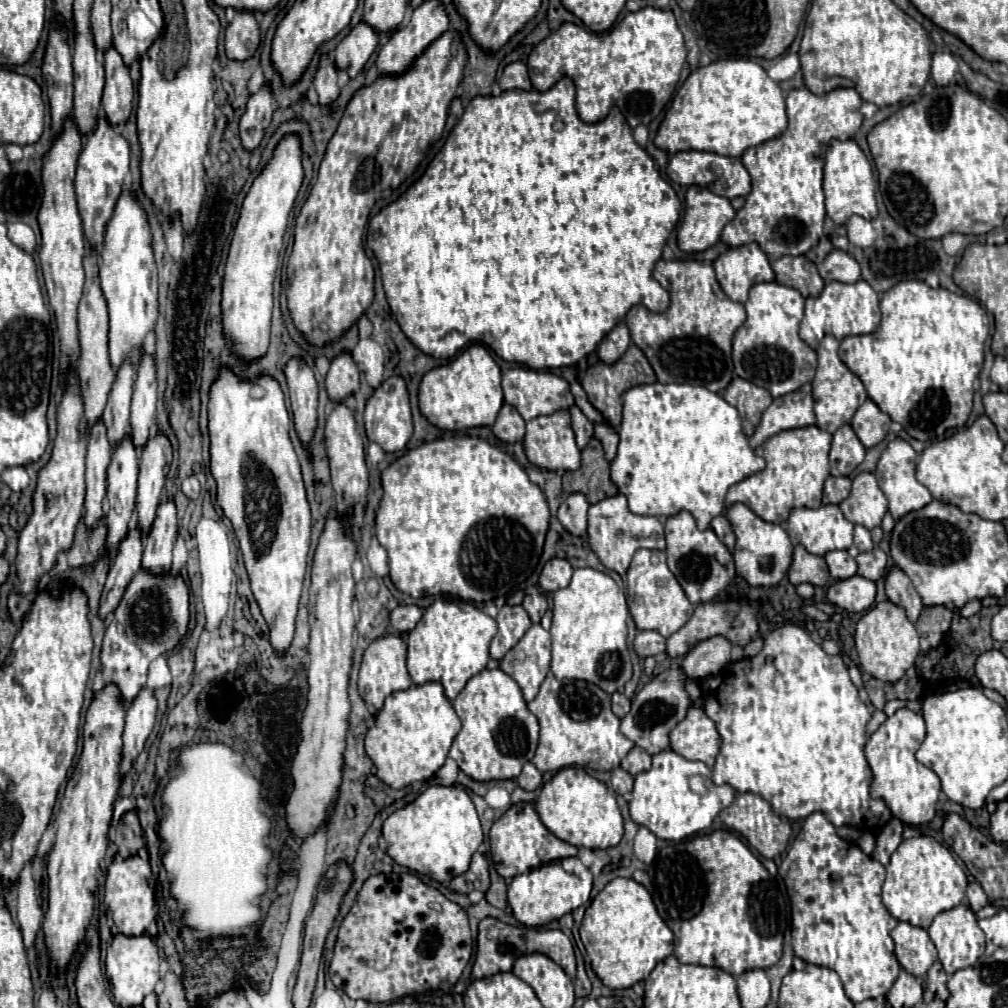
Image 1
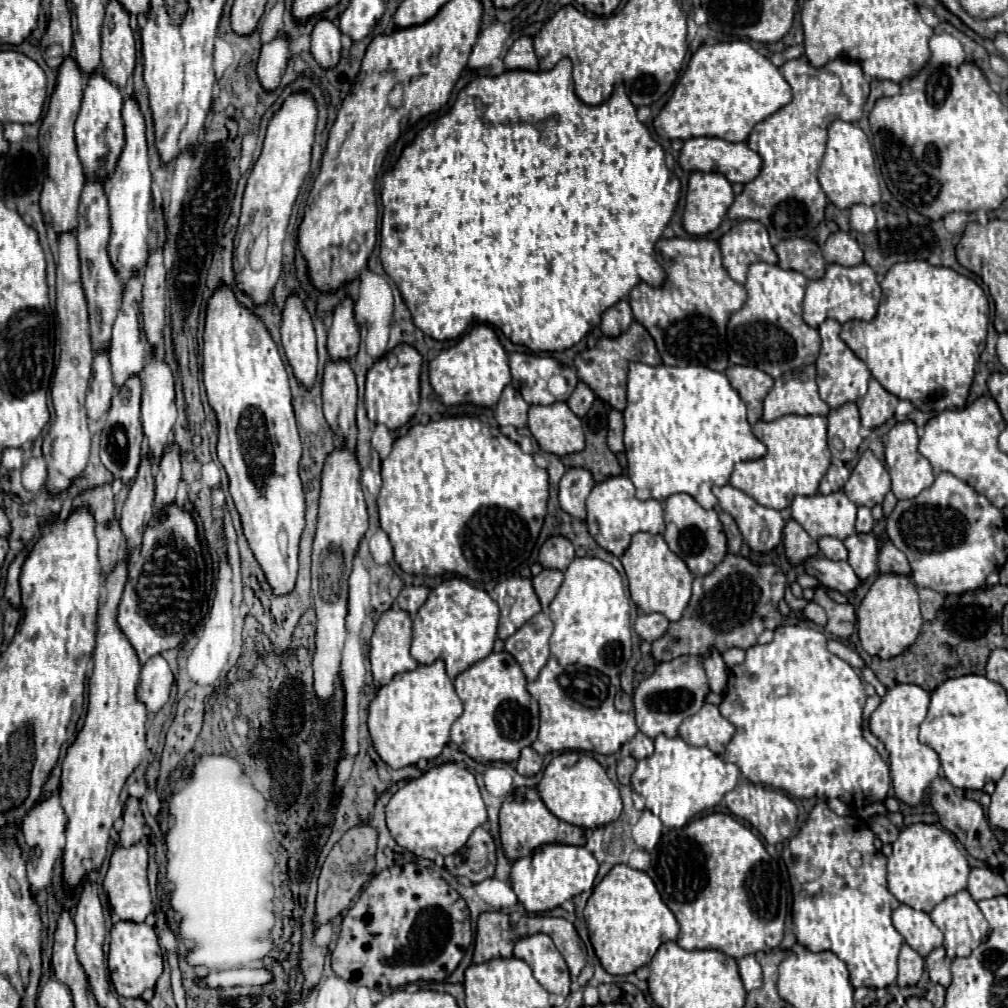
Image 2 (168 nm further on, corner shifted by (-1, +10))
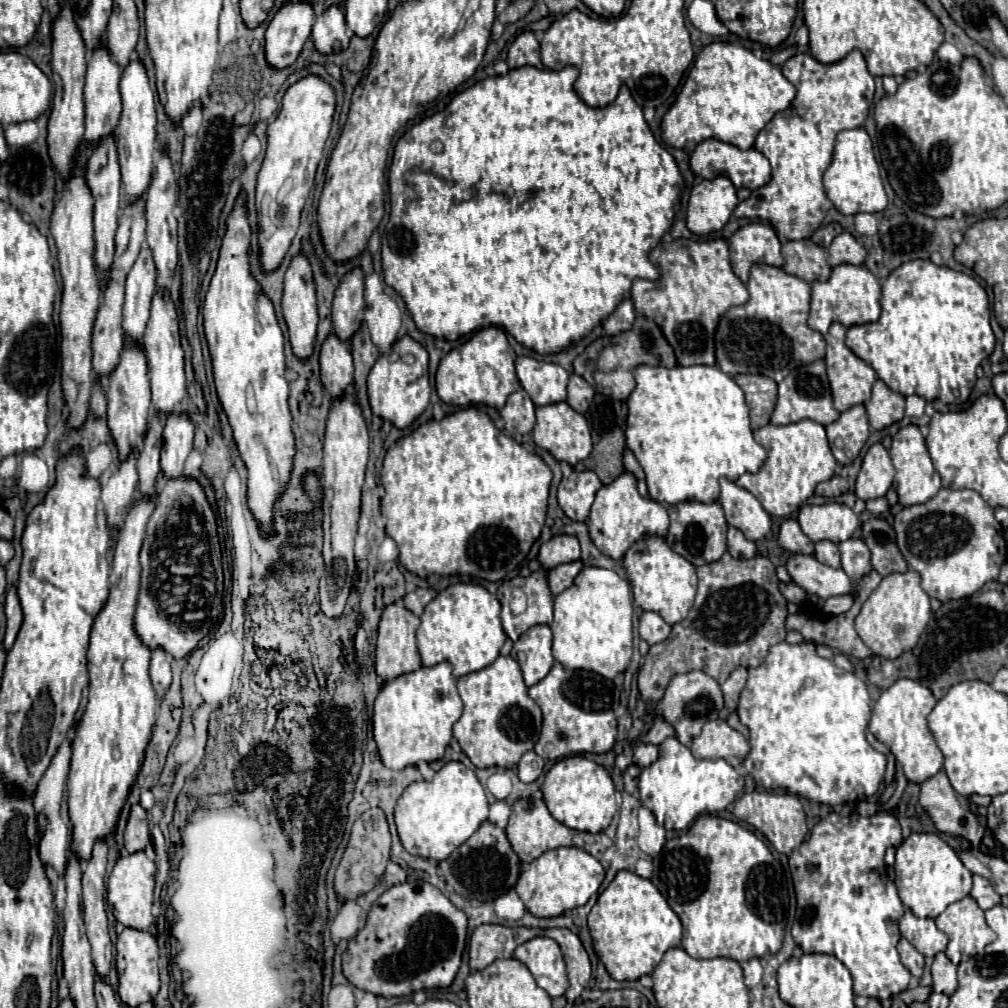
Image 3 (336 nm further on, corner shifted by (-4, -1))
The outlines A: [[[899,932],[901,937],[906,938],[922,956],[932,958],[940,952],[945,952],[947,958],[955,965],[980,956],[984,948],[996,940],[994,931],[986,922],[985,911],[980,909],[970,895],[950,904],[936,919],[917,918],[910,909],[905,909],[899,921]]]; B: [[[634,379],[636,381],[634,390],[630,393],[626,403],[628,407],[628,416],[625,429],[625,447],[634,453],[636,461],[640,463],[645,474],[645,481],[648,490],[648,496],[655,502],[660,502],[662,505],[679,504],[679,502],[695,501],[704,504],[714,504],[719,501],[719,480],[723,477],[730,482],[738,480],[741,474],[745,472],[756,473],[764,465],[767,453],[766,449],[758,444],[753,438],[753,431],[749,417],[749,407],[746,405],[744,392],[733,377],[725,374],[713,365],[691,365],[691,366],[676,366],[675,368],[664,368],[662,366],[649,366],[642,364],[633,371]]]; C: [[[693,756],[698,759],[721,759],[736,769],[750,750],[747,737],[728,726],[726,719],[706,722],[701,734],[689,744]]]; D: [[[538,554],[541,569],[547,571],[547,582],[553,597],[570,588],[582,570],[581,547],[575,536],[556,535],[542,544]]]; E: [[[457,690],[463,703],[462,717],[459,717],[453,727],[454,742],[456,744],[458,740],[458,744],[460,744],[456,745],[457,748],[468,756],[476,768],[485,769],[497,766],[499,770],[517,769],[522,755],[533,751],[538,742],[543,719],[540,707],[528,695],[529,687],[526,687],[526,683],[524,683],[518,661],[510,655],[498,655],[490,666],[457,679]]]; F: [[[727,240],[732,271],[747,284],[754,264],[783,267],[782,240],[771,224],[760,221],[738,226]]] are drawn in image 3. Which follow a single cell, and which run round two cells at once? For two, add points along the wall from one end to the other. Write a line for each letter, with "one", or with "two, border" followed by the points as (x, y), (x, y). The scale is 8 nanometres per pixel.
A: two, border (935, 919), (935, 925), (947, 937), (945, 951)
B: one
C: one
D: two, border (580, 559), (578, 558), (569, 563), (561, 563), (547, 571)
E: one
F: one

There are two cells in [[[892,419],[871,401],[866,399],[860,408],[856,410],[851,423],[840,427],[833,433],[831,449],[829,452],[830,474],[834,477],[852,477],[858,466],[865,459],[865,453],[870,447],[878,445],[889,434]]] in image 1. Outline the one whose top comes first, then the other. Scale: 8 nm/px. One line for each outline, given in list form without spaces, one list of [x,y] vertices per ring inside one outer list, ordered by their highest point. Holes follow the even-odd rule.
[[[866,399],[851,420],[851,427],[865,449],[878,445],[889,434],[892,419],[871,401]]]
[[[850,424],[833,433],[829,452],[830,474],[834,477],[852,477],[865,459],[866,450]]]

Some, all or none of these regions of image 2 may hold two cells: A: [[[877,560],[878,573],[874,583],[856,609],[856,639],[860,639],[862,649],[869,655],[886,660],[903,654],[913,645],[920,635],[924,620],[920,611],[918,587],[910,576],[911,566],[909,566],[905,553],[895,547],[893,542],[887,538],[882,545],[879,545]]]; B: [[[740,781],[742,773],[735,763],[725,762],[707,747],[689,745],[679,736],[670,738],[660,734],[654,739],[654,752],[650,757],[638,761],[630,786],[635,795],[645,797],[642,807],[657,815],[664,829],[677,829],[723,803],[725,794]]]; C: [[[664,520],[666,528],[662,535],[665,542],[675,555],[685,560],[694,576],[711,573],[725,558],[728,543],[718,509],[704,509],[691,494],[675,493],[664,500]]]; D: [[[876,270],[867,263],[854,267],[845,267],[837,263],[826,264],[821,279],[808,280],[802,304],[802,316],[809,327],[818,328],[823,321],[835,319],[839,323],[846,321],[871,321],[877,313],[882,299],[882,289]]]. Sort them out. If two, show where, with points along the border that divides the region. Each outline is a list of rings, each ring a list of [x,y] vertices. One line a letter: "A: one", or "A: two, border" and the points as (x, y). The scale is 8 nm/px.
A: two, border (878, 573), (896, 572), (909, 575)
B: one
C: one
D: one

